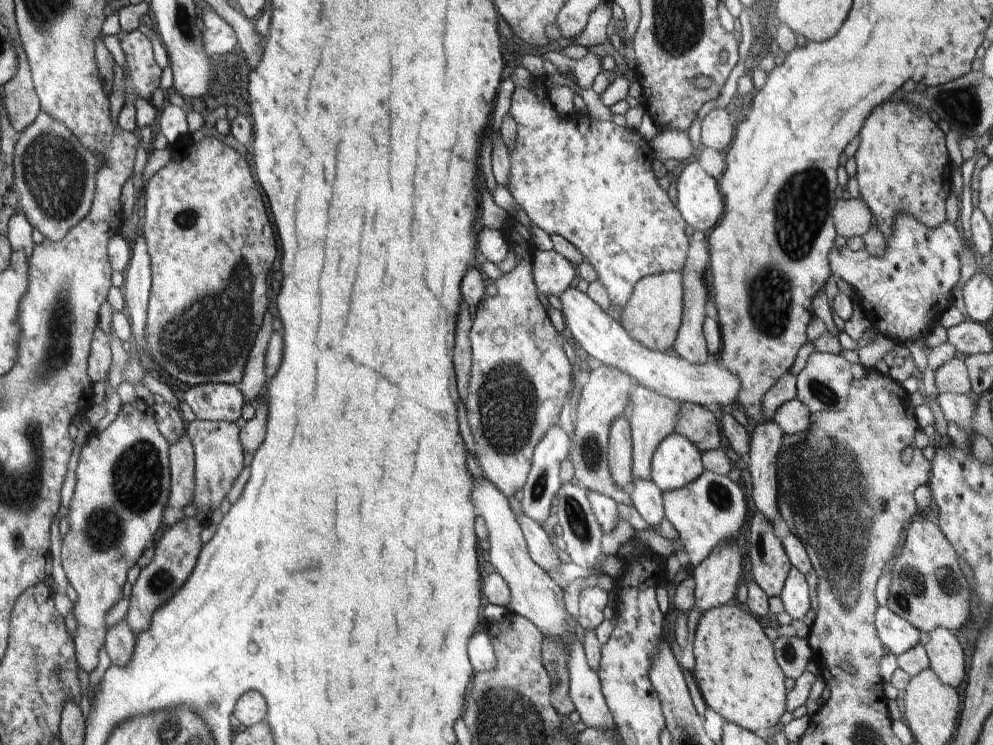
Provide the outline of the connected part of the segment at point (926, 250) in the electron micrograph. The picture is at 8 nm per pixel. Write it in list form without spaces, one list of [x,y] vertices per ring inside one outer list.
[[[900,212],[900,214],[896,214],[896,218],[894,218],[894,226],[892,226],[892,236],[890,236],[890,240],[886,241],[886,250],[884,250],[884,254],[882,256],[872,256],[866,248],[862,250],[858,250],[854,252],[853,250],[849,250],[847,246],[842,248],[832,248],[832,252],[828,254],[830,271],[833,276],[838,276],[838,278],[842,278],[844,282],[847,282],[854,290],[856,297],[859,301],[859,304],[868,318],[871,321],[873,328],[876,333],[882,332],[884,336],[888,336],[888,338],[896,341],[896,342],[913,342],[917,339],[920,339],[922,336],[926,336],[932,328],[937,325],[942,314],[946,312],[946,310],[950,309],[953,305],[955,305],[955,297],[953,294],[953,289],[956,284],[960,281],[960,254],[962,250],[964,250],[964,238],[962,236],[961,228],[957,225],[954,226],[954,223],[949,220],[944,220],[938,228],[926,228],[920,220],[914,220],[910,214],[904,214],[904,212]]]

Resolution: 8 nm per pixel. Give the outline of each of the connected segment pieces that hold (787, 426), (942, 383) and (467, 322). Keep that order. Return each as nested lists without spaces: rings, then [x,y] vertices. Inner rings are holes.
[[[793,399],[786,404],[782,404],[772,414],[772,420],[780,426],[784,434],[796,435],[813,428],[810,424],[810,416],[808,408],[800,400]]]
[[[954,358],[948,360],[936,368],[936,389],[939,394],[956,393],[960,395],[971,395],[970,378],[968,368],[964,361]]]
[[[462,299],[458,324],[456,324],[456,346],[454,346],[454,356],[452,356],[462,402],[466,402],[466,394],[468,394],[466,388],[468,388],[468,378],[470,378],[471,343],[469,334],[473,320],[472,311],[473,309]]]

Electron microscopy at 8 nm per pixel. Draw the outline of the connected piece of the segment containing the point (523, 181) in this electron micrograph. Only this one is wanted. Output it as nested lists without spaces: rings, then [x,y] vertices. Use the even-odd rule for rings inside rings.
[[[516,86],[512,94],[509,114],[516,122],[517,131],[514,152],[509,153],[510,194],[535,227],[548,235],[558,234],[578,248],[583,260],[596,270],[597,281],[606,288],[612,304],[624,308],[634,286],[643,277],[682,271],[692,232],[668,192],[658,184],[652,170],[654,152],[636,130],[618,126],[613,121],[594,120],[582,113],[562,118],[548,97],[538,98],[522,86]]]

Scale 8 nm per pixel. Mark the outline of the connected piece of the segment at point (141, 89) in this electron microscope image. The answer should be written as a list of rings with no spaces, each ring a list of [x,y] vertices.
[[[139,30],[114,34],[120,42],[120,48],[125,53],[126,68],[124,68],[124,102],[133,103],[136,98],[151,102],[154,90],[159,89],[163,73],[156,63],[151,40],[148,40]]]

